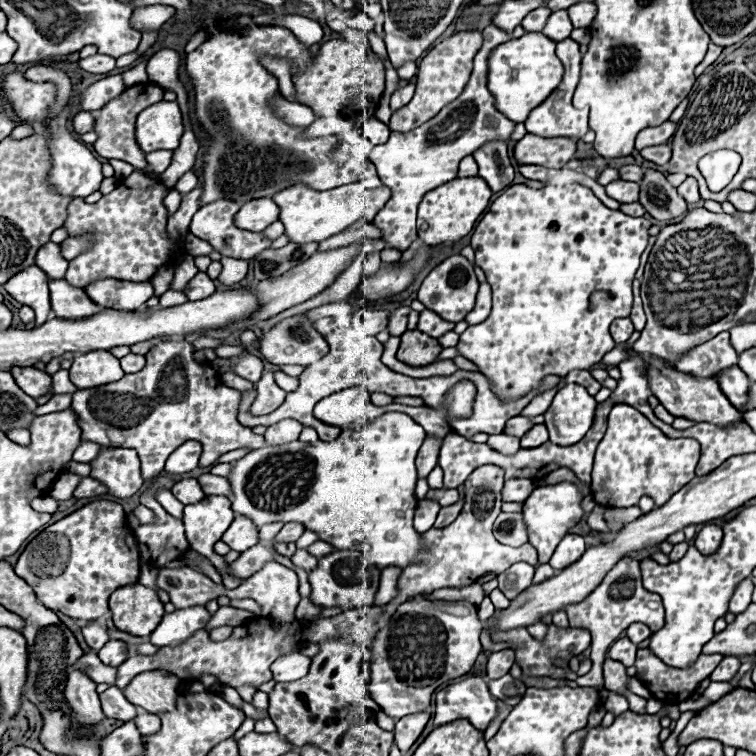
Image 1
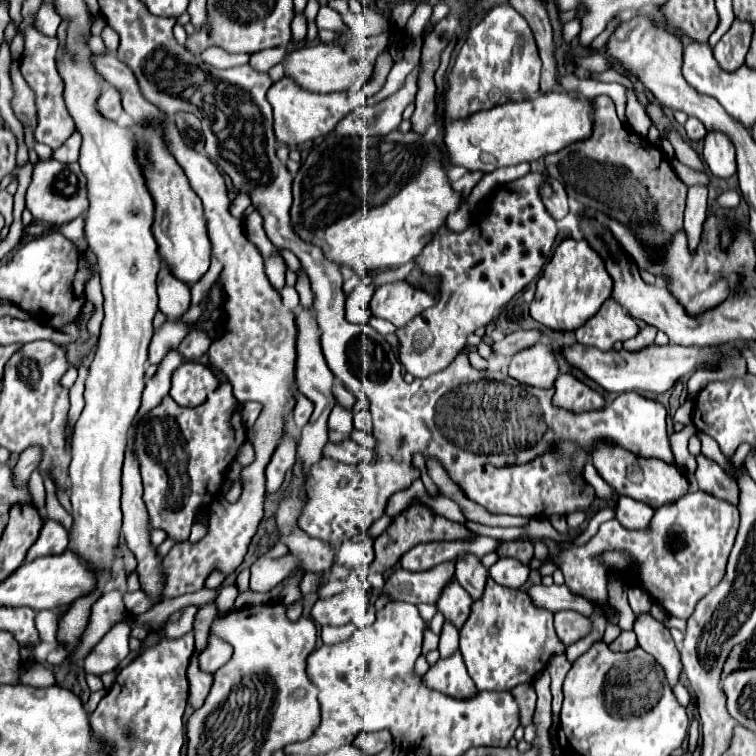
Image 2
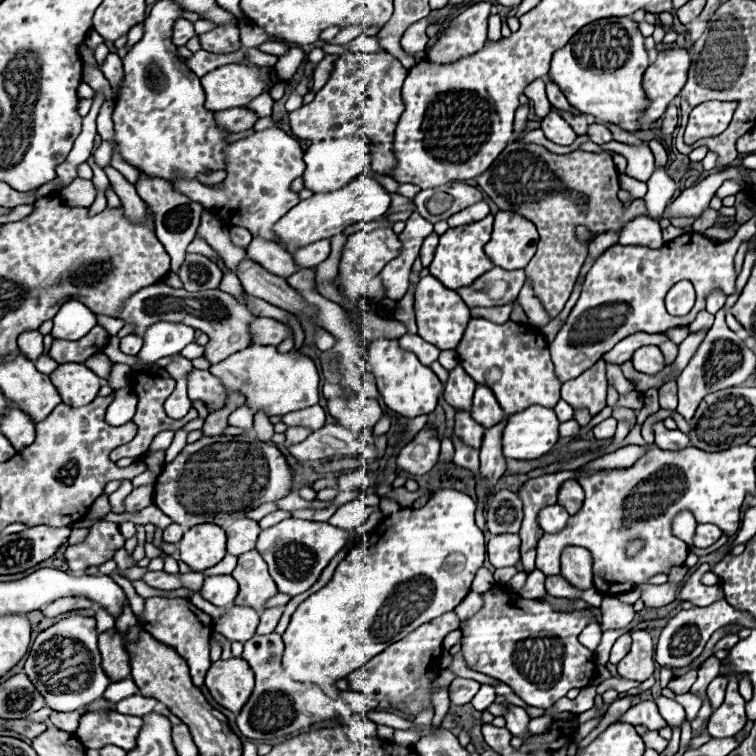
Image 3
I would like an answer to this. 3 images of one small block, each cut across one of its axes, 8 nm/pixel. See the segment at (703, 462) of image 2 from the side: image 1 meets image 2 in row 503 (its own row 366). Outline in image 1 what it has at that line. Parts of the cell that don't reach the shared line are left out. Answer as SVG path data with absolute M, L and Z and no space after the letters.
M732 366L732 368L726 368L724 372L720 372L716 376L716 380L718 380L724 396L740 410L746 404L746 396L748 396L748 386L750 386L748 376L744 376L744 372L740 372L740 368Z

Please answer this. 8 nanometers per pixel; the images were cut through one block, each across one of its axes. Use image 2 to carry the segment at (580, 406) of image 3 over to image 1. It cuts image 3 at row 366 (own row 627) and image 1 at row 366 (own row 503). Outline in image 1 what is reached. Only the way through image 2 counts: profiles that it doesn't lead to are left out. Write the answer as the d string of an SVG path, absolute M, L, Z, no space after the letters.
M720 332L712 340L692 348L680 360L668 362L680 372L688 372L698 378L716 378L716 372L738 363L738 354L730 344L730 333Z

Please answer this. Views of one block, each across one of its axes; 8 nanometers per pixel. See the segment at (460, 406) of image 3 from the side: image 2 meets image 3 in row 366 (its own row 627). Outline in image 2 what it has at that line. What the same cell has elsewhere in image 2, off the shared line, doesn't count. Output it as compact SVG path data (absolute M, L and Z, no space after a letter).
M454 580L448 584L448 588L444 588L440 600L438 600L438 610L444 614L444 618L448 622L452 622L458 630L460 626L464 626L464 622L468 620L470 614L470 606L472 606L472 598L470 594Z

